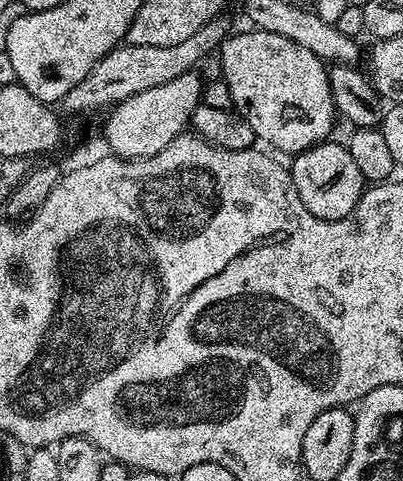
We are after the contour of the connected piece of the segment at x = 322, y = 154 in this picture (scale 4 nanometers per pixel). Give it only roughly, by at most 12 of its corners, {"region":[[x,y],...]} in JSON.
{"region":[[342,141],[290,159],[301,204],[348,218],[365,183]]}

